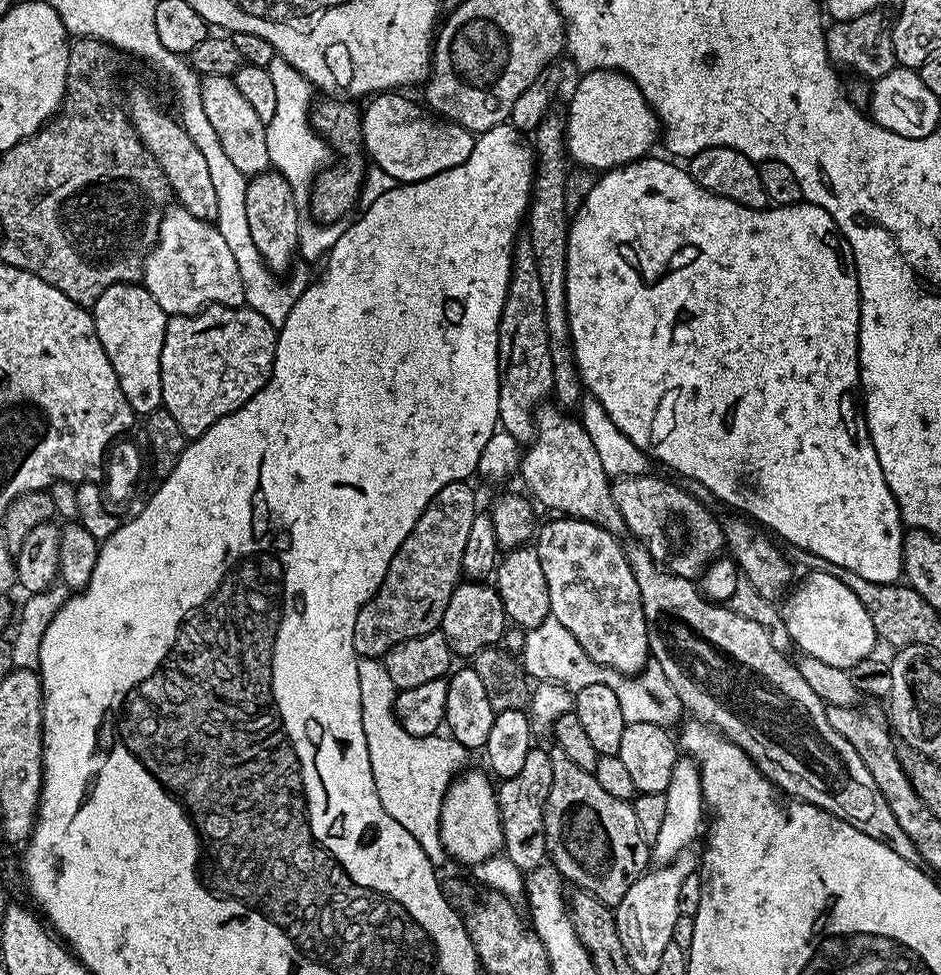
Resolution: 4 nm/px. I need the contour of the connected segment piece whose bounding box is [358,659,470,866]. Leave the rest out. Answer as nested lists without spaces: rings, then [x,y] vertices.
[[[361,659],[358,663],[358,690],[362,698],[362,730],[366,730],[366,746],[370,754],[370,770],[376,794],[386,814],[405,828],[422,846],[426,858],[434,866],[446,860],[440,837],[440,811],[444,795],[452,781],[465,767],[470,756],[451,735],[415,736],[406,734],[396,720],[394,705],[398,689],[390,682],[379,659]]]

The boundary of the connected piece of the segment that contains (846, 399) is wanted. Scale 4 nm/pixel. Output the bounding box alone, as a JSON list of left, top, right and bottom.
[566,158,906,584]

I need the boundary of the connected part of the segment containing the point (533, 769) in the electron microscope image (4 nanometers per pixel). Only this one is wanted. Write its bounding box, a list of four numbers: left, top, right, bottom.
[496,746,552,874]

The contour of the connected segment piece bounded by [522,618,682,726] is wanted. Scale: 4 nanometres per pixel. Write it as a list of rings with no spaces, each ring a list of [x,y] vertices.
[[[551,618],[524,632],[522,663],[524,671],[536,682],[549,680],[555,684],[562,684],[569,690],[591,684],[610,686],[610,690],[618,694],[618,706],[622,706],[622,718],[625,724],[650,722],[672,726],[672,723],[679,718],[680,712],[682,713],[678,694],[674,694],[674,690],[668,685],[666,674],[662,674],[662,670],[655,662],[649,663],[635,674],[621,674],[615,668],[606,668],[584,653],[582,646],[578,646],[574,634],[570,634],[570,630],[562,626],[562,622]]]

